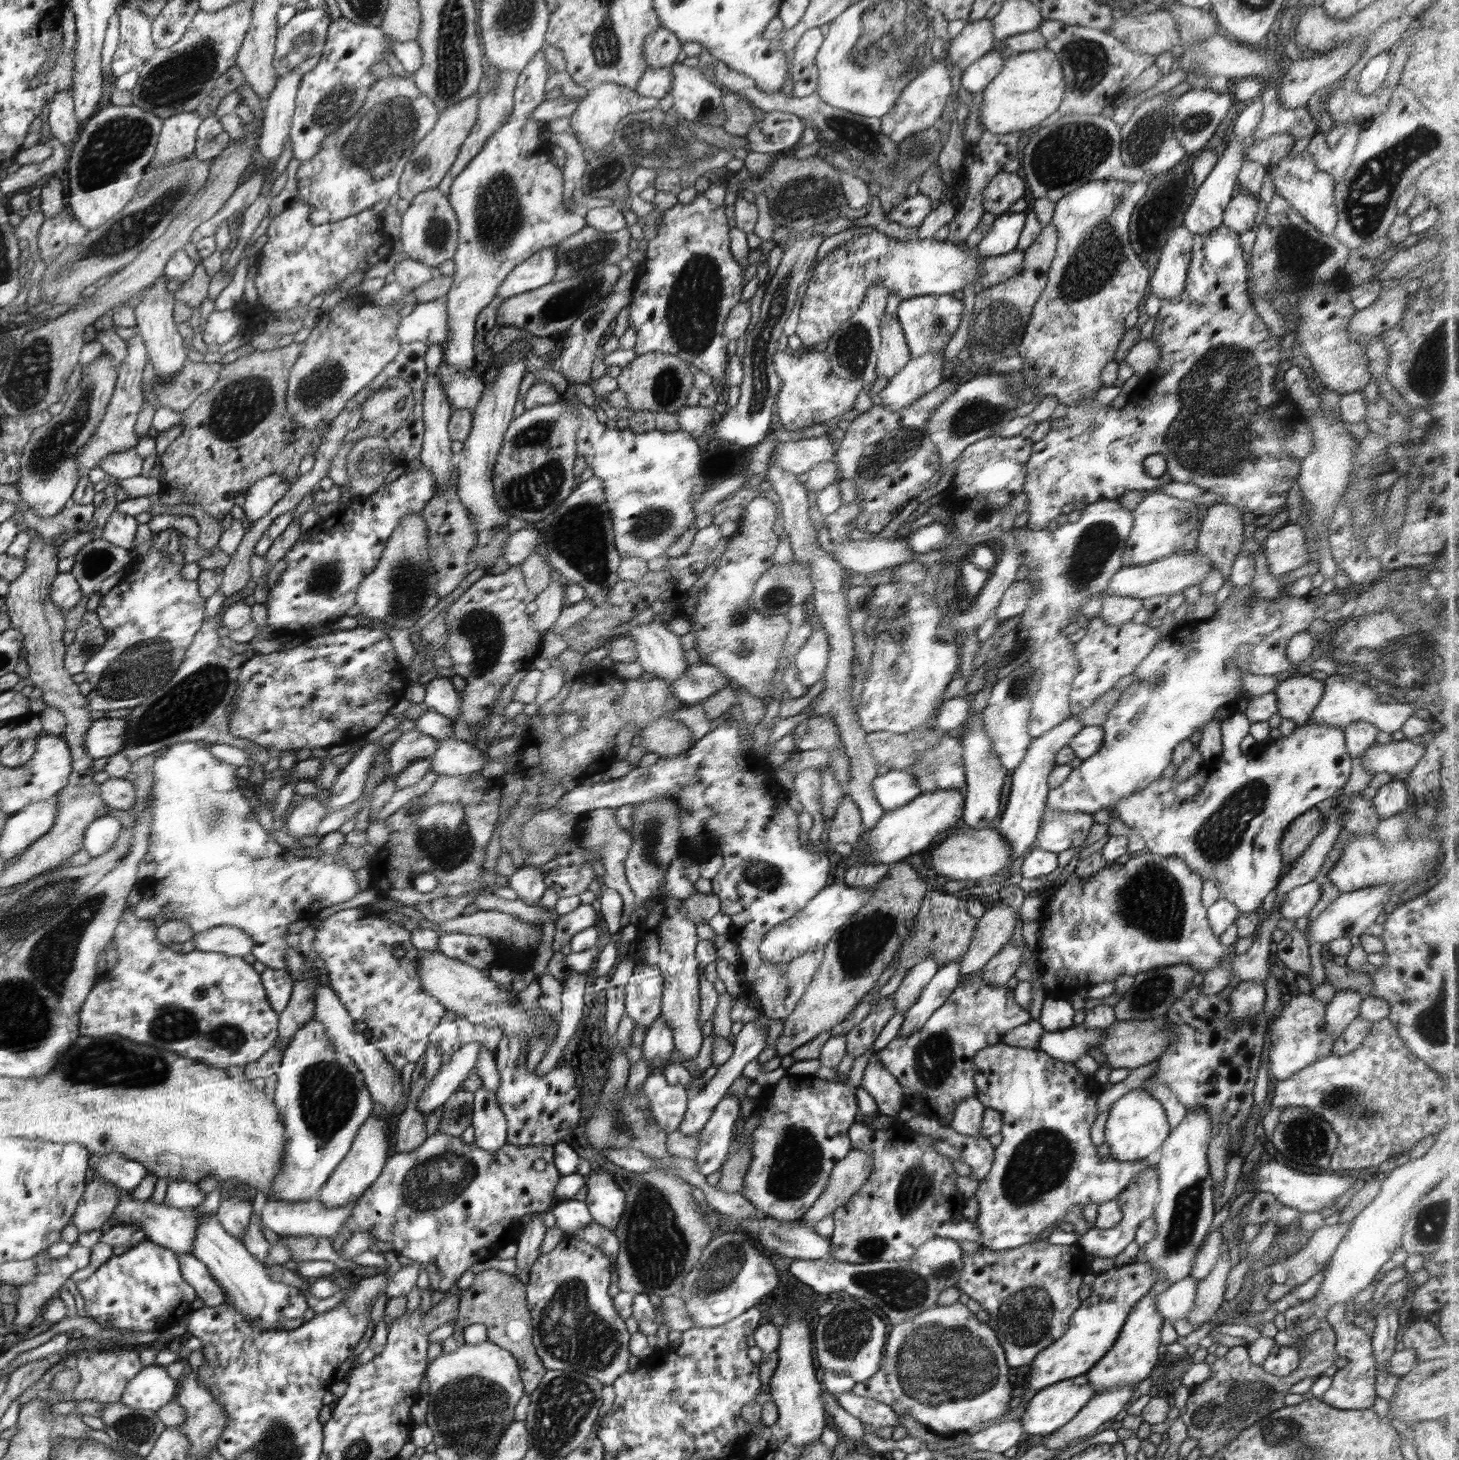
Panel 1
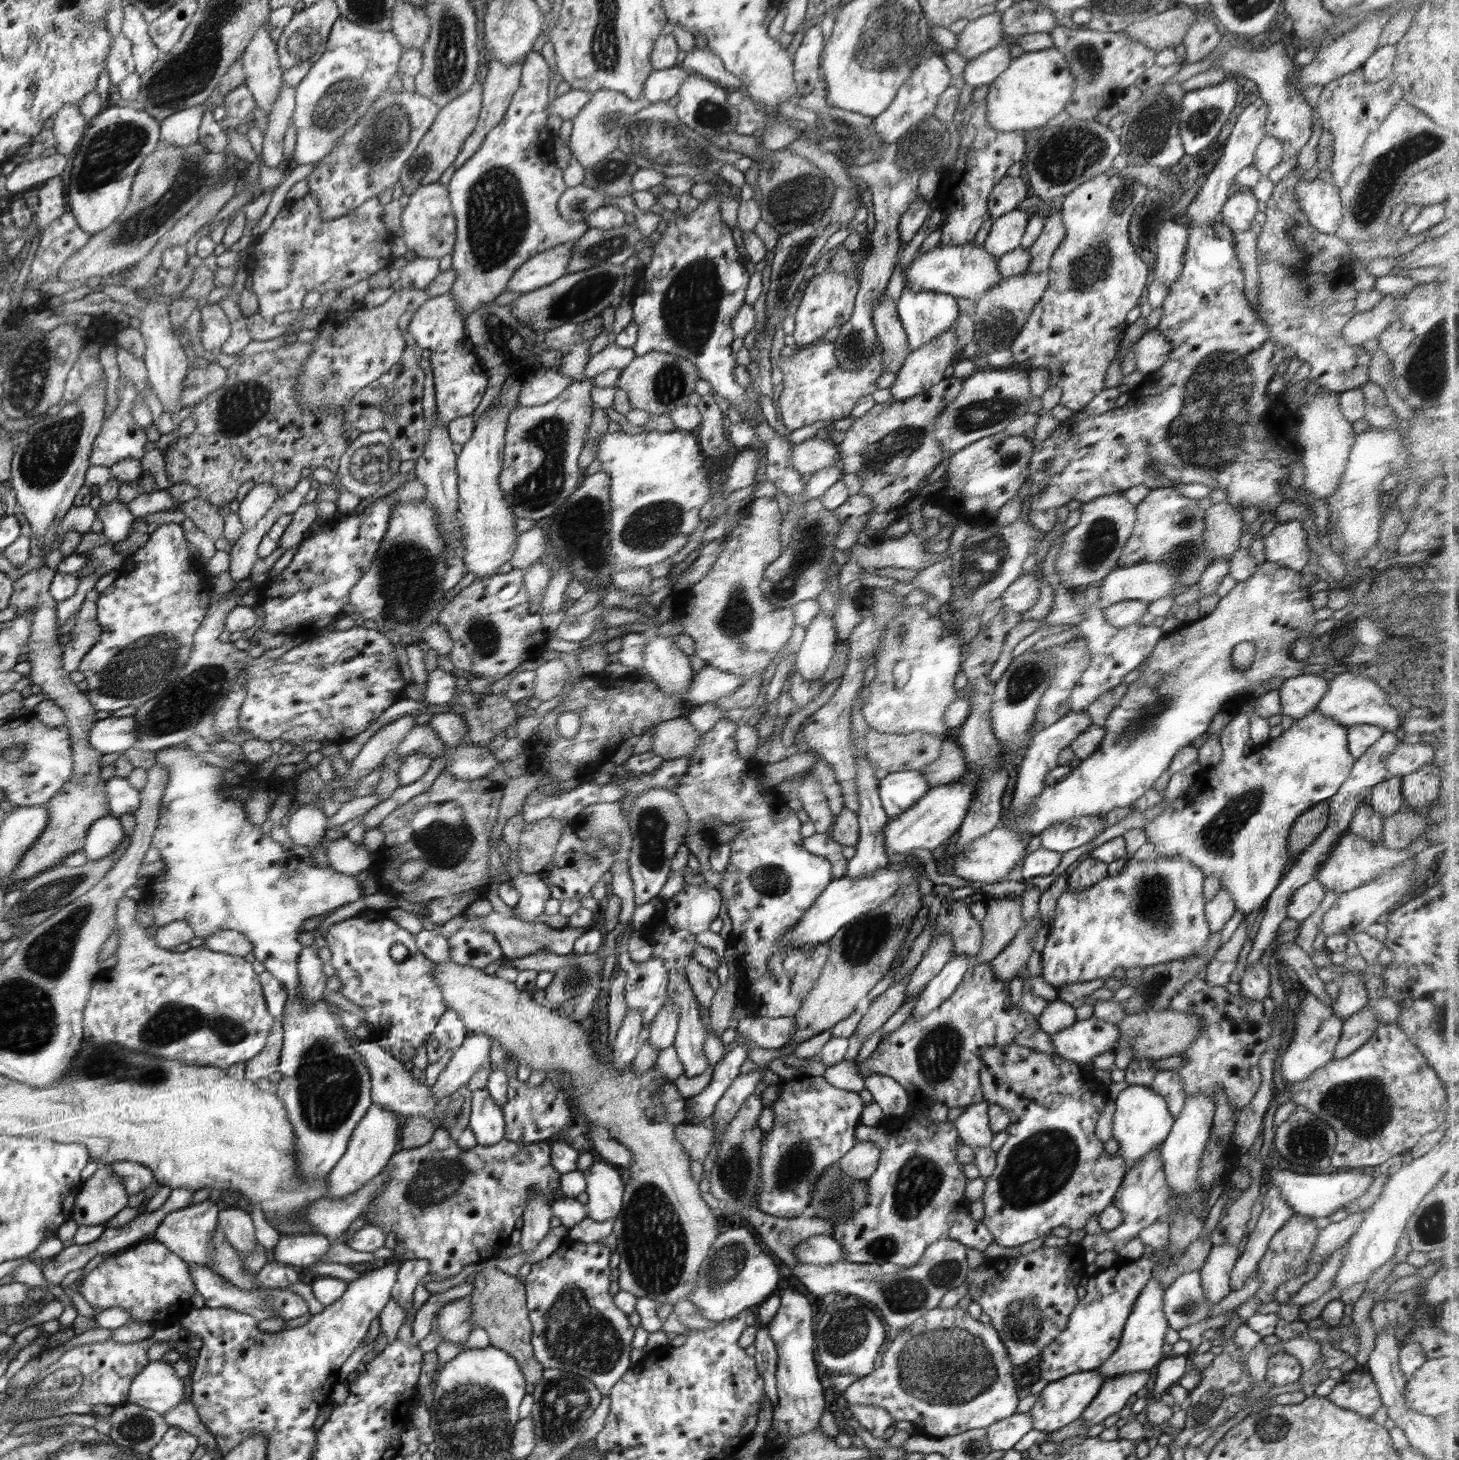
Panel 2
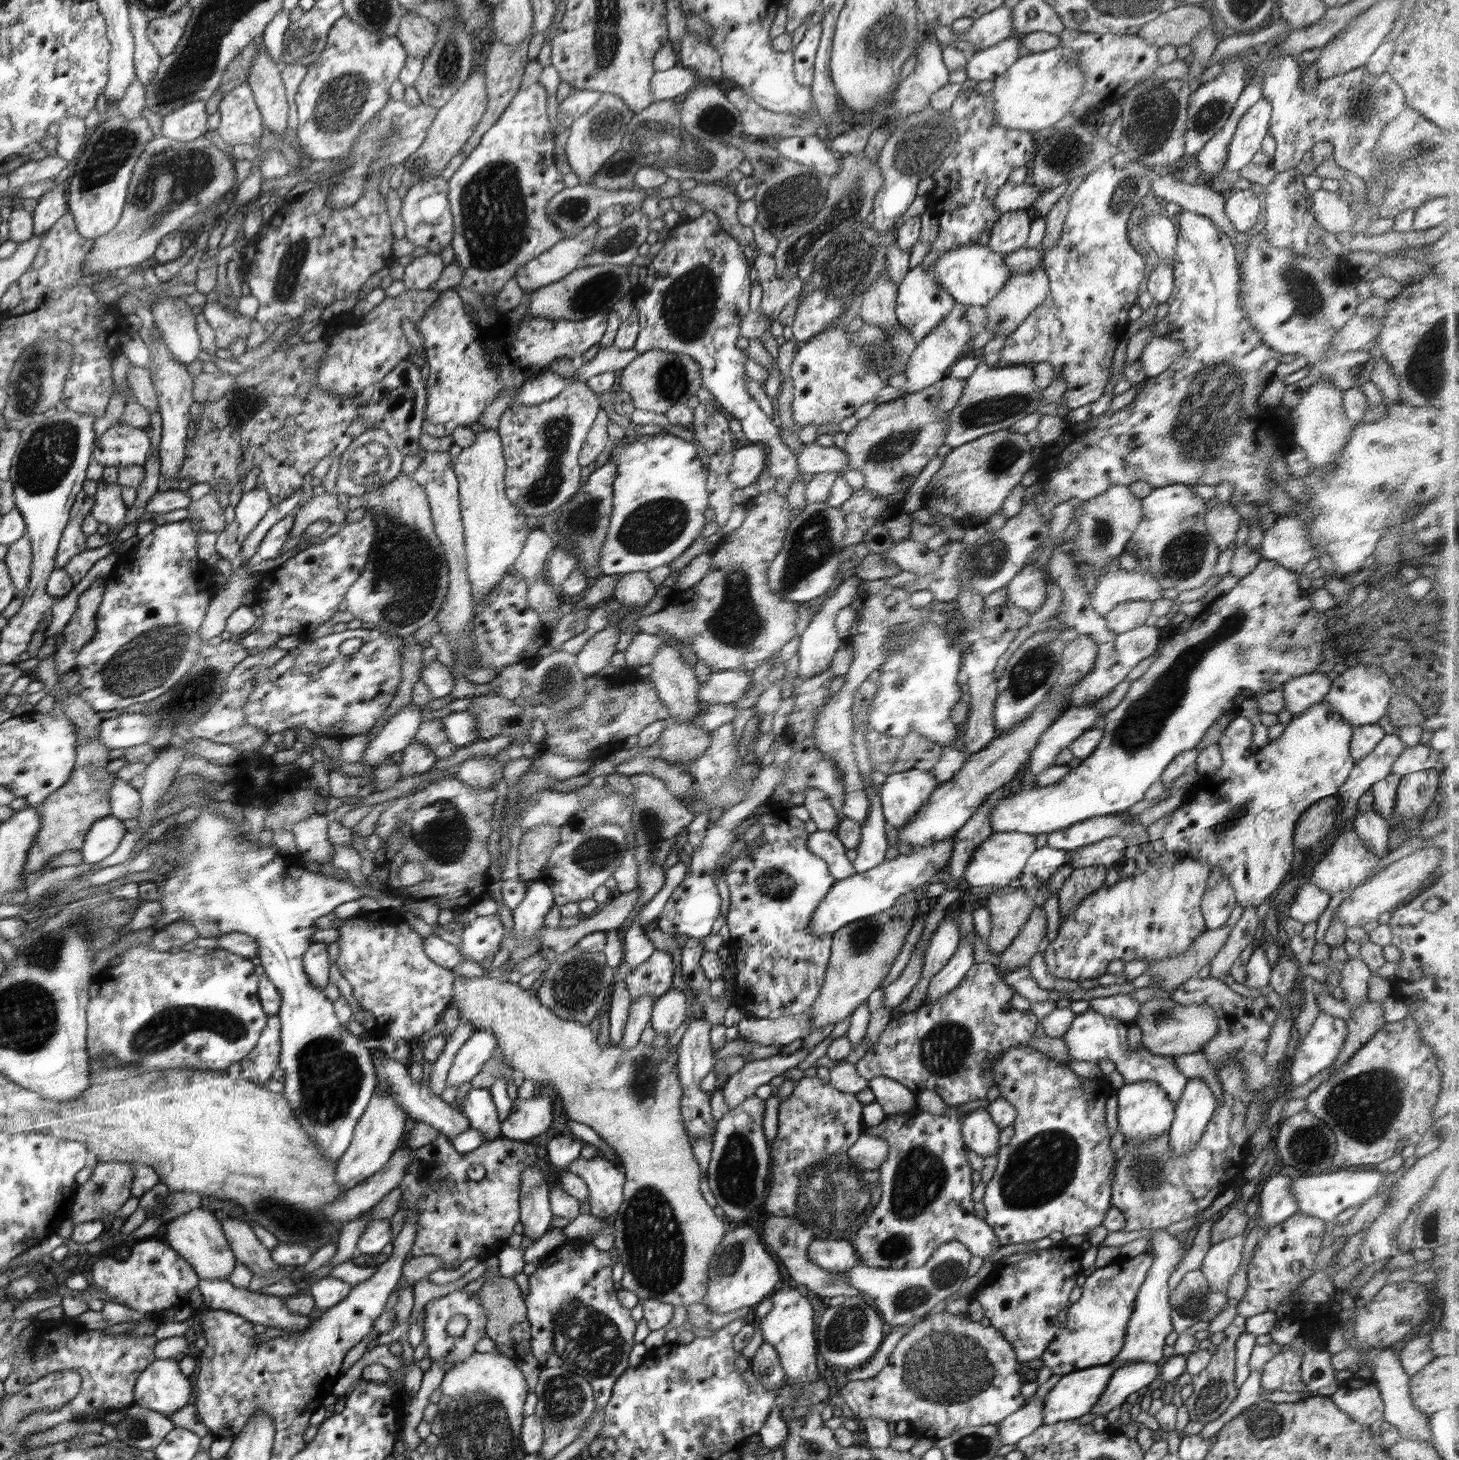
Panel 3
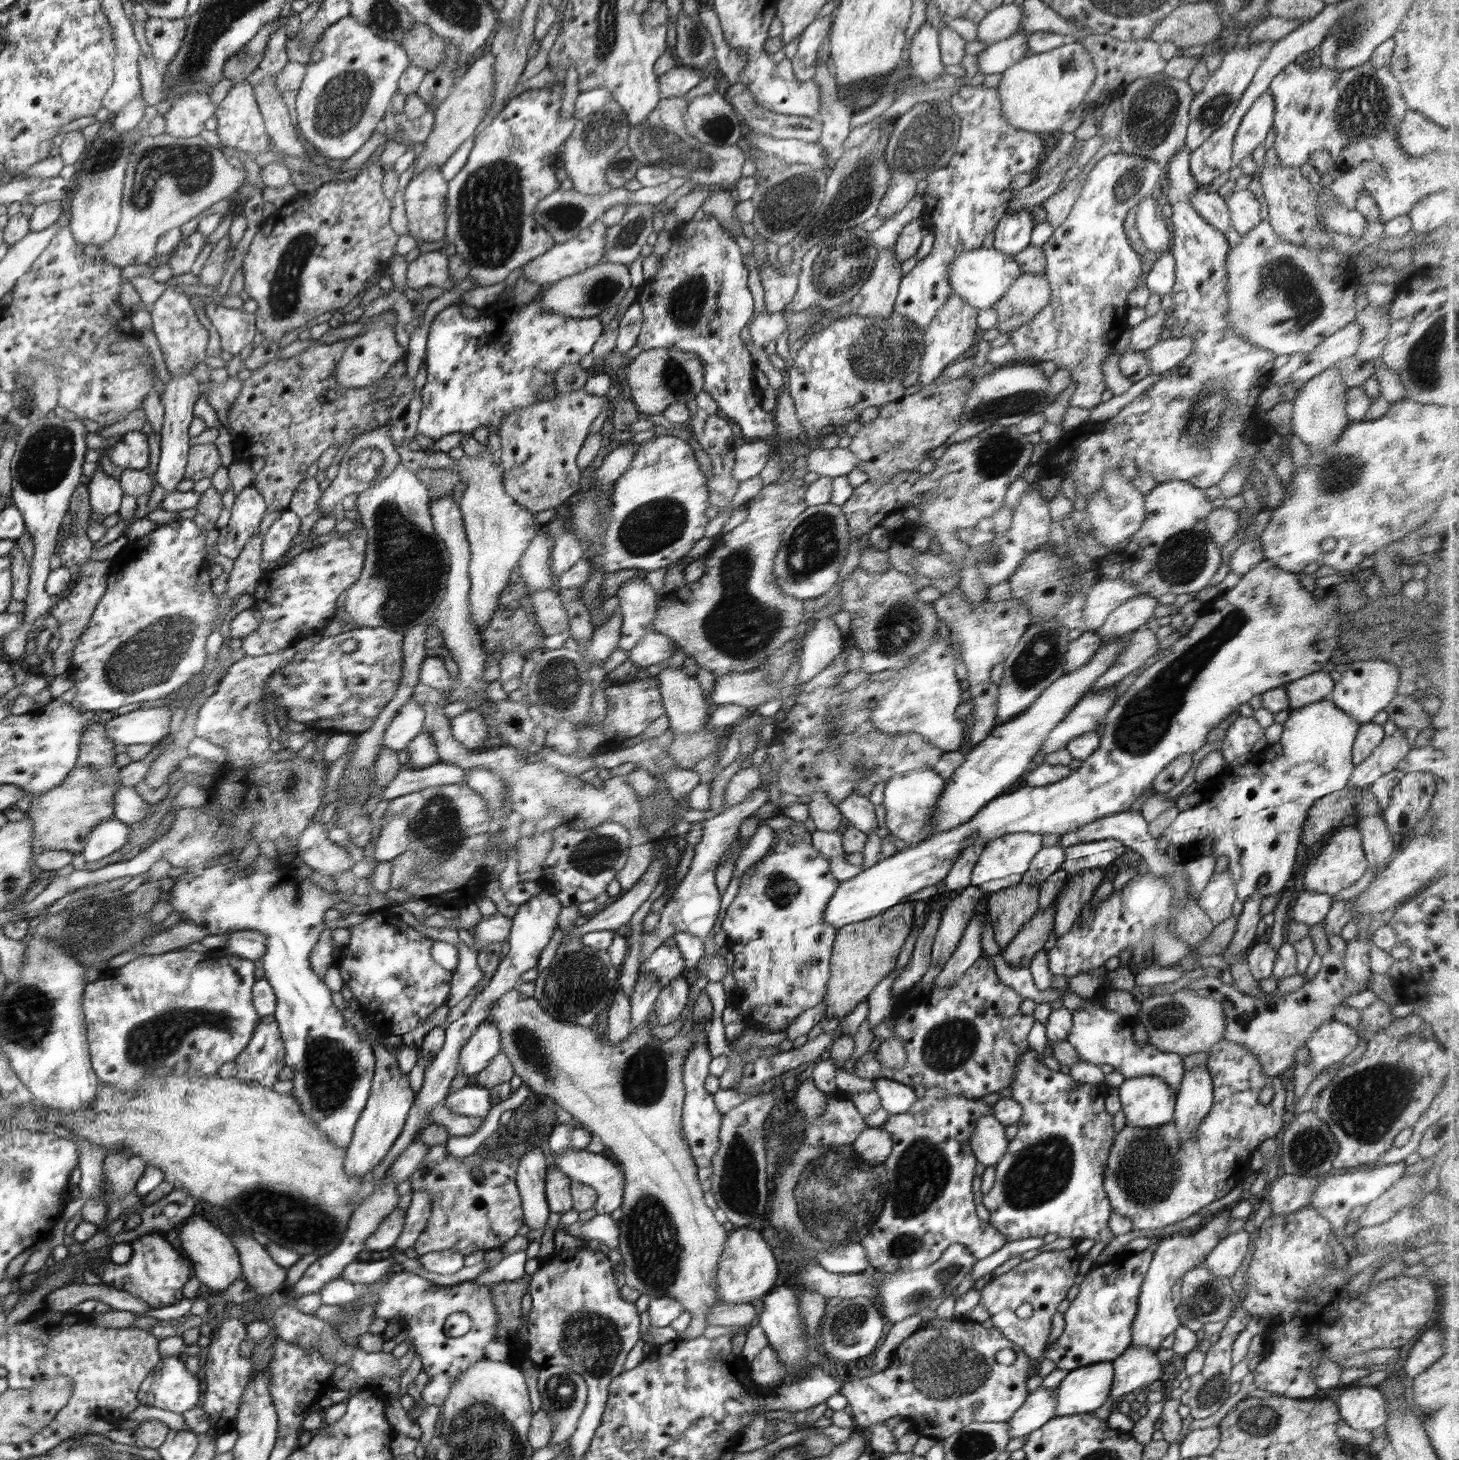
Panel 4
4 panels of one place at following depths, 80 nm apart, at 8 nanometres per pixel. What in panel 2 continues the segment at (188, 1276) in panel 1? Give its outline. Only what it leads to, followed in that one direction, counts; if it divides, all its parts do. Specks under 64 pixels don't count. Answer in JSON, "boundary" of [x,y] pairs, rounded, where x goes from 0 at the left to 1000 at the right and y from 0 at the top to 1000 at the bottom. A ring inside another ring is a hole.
{"boundary":[[[132,866],[131,873],[134,876],[134,882],[136,882],[137,886],[141,890],[141,895],[170,899],[177,906],[182,903],[190,903],[182,893],[181,884],[163,882],[141,866]]]}

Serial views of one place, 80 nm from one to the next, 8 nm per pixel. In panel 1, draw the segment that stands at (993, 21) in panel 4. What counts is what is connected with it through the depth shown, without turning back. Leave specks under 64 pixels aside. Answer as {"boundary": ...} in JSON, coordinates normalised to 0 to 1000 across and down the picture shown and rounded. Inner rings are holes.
{"boundary":[[[673,13],[663,16],[651,29],[650,38],[652,43],[658,48],[662,48],[672,39],[681,35],[684,32],[681,26],[681,15]]]}

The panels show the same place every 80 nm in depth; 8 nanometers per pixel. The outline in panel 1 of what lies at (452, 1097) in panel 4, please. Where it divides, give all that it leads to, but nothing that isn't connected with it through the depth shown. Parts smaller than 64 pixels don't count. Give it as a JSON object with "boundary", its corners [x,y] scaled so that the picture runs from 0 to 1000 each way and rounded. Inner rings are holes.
{"boundary":[[[330,745],[324,749],[323,771],[328,786],[341,789],[347,782],[347,766],[339,748]]]}

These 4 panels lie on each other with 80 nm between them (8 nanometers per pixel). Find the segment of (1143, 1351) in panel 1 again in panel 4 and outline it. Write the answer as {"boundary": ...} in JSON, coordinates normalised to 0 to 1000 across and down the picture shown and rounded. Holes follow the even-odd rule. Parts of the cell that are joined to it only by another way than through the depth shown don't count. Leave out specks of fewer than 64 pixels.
{"boundary":[[[843,829],[831,832],[826,838],[823,838],[819,845],[815,847],[798,847],[794,848],[794,853],[791,854],[790,862],[784,875],[780,888],[779,899],[776,906],[775,922],[785,921],[794,926],[795,920],[799,915],[802,915],[809,908],[809,900],[803,890],[803,881],[818,868],[825,867],[827,861],[842,846]]]}

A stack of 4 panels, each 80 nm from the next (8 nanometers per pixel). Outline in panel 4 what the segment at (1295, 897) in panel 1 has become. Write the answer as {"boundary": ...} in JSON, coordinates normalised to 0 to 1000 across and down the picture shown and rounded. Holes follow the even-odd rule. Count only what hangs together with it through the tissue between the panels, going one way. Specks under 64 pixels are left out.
{"boundary":[[[894,610],[891,612],[887,621],[885,621],[886,630],[892,632],[897,635],[907,632],[914,616],[911,612],[903,612],[899,610]]]}

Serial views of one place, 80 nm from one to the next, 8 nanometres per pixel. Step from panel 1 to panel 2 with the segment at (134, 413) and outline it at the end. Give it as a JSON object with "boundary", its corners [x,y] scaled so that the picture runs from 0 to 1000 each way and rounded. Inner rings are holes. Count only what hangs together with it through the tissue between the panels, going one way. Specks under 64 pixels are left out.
{"boundary":[[[85,258],[84,262],[80,264],[82,271],[82,277],[81,279],[71,288],[71,293],[68,298],[65,300],[64,305],[63,306],[63,311],[61,316],[63,319],[73,319],[75,321],[77,318],[82,317],[84,315],[93,314],[97,315],[100,311],[100,303],[101,299],[98,293],[96,293],[92,289],[91,285],[89,283],[94,275],[95,268],[93,268],[93,263],[88,261],[87,258]]]}

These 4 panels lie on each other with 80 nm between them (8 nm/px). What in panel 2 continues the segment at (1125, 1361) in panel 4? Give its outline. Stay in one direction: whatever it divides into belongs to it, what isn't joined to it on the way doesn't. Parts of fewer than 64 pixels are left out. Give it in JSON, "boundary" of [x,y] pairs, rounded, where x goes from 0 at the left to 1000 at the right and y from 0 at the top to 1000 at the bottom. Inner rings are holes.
{"boundary":[[[788,939],[766,942],[758,945],[755,947],[751,958],[741,968],[740,972],[742,971],[744,974],[744,977],[747,978],[748,976],[759,971],[759,970],[768,967],[779,956],[784,953],[787,945],[788,945]]]}

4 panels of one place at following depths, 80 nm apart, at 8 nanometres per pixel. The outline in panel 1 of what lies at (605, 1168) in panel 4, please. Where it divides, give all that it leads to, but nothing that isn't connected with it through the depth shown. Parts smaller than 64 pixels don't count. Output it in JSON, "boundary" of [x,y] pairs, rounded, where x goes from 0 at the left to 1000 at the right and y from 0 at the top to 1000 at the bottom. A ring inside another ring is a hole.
{"boundary":[[[415,801],[406,802],[403,805],[402,814],[402,820],[401,824],[403,825],[406,836],[419,843],[422,843],[423,837],[428,830],[428,816],[422,810],[421,805]]]}

